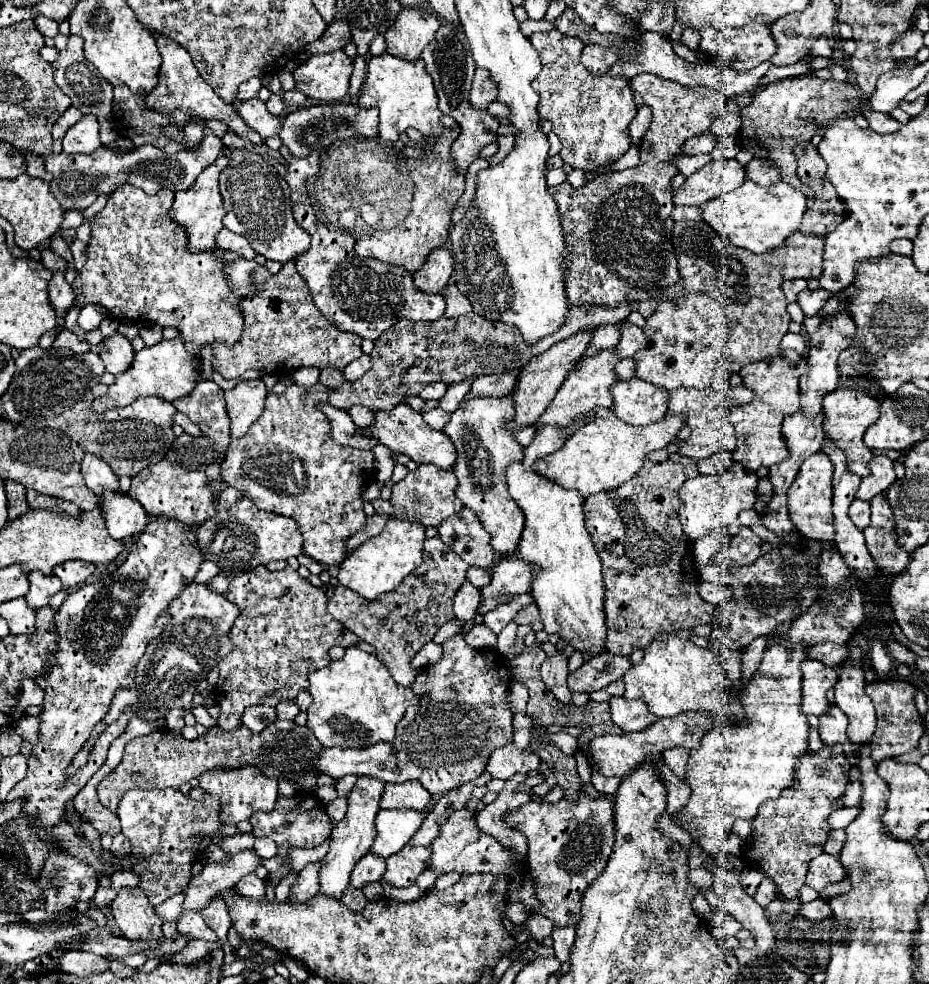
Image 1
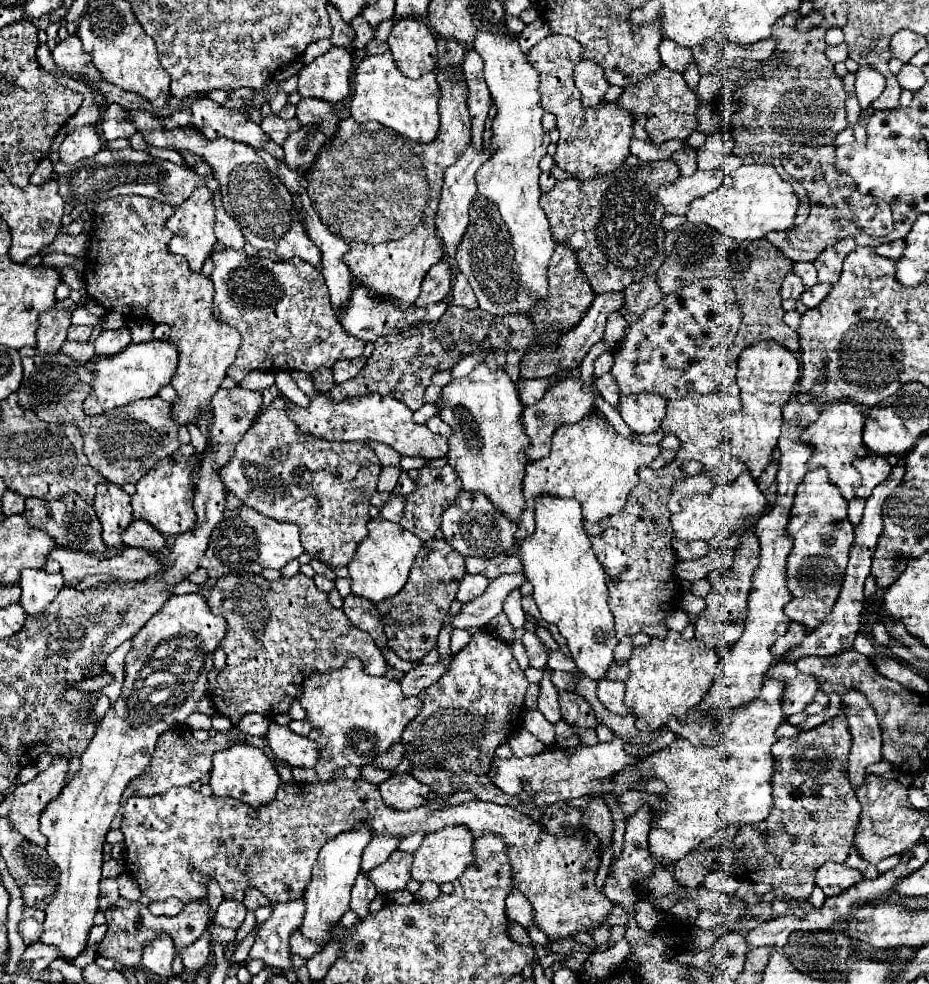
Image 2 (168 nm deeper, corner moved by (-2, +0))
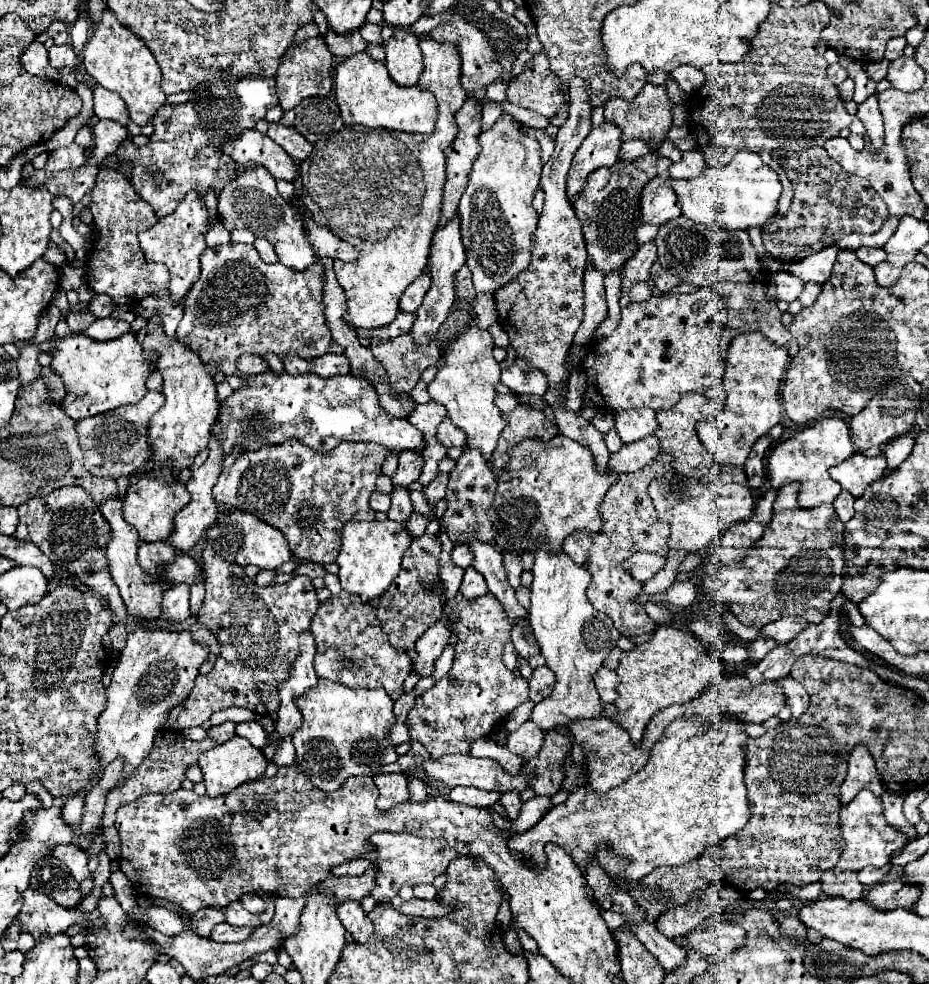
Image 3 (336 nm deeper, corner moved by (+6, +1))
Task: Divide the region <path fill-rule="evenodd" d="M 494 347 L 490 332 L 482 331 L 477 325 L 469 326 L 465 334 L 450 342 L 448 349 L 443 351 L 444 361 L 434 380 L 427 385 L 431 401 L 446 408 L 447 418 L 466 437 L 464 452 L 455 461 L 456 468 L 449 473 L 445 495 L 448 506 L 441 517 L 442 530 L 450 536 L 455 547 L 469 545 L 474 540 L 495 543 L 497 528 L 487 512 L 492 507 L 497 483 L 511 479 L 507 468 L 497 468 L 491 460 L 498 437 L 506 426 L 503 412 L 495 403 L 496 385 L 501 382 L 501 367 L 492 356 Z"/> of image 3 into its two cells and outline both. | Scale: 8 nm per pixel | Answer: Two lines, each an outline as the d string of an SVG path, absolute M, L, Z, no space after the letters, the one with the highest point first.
M477 325L469 326L465 334L450 342L448 349L443 351L444 361L441 362L434 380L427 385L427 391L431 401L442 404L446 408L450 422L465 434L463 449L481 451L485 464L492 470L499 483L509 481L511 473L507 468L497 468L491 460L498 437L506 426L503 412L495 403L496 385L501 382L501 367L492 356L494 347L490 332L482 331Z
M464 449L462 455L455 461L456 468L450 472L446 490L446 511L442 518L442 530L450 536L454 546L469 545L474 540L481 543L495 543L497 528L487 512L492 507L497 488L497 480L492 470L485 464L481 451Z

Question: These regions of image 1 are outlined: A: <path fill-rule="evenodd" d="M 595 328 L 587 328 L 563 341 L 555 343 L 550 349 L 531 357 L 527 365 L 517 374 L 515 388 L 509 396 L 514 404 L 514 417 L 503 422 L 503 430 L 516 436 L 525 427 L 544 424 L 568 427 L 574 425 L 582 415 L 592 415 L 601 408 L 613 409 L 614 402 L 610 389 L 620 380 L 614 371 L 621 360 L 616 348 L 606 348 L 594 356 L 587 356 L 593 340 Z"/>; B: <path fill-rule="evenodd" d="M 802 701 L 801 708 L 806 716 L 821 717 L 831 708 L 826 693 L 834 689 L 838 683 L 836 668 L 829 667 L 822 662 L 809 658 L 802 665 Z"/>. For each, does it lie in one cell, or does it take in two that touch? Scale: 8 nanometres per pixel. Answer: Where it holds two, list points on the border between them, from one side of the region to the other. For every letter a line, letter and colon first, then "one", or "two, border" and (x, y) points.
A: two, border (586, 356), (562, 381), (561, 386), (555, 392), (535, 425)
B: one

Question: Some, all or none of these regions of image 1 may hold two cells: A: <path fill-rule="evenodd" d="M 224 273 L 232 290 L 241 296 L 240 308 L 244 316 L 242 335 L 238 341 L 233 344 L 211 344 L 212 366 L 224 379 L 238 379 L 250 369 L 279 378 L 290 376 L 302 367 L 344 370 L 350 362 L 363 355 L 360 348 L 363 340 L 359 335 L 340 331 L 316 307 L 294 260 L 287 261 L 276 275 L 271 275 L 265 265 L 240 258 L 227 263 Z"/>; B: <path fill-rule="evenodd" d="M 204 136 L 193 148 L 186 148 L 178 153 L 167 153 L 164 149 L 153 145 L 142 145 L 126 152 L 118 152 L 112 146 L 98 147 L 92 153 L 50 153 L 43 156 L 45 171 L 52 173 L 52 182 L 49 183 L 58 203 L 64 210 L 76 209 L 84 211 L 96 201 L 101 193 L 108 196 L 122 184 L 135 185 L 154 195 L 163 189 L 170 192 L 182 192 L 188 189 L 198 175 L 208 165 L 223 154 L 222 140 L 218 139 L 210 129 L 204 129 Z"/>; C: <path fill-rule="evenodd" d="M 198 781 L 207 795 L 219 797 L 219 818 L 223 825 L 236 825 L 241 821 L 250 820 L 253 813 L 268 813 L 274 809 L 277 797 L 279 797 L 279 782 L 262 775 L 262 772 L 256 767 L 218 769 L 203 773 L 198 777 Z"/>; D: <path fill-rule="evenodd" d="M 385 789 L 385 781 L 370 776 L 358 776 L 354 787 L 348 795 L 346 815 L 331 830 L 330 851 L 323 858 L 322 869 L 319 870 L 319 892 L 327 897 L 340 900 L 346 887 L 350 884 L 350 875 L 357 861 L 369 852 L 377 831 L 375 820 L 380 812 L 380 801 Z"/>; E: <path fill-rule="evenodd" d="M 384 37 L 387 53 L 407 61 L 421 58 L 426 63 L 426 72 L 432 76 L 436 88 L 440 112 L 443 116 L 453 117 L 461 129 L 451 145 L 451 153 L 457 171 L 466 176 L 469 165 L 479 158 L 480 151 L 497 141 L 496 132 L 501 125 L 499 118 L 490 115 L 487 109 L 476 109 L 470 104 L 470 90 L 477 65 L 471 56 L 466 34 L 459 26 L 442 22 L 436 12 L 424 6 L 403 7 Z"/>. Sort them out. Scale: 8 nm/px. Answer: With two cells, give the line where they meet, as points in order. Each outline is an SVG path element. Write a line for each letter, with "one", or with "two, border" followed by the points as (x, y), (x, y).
A: one
B: one
C: one
D: one
E: two, border (442, 22), (435, 30), (434, 37), (421, 50), (421, 57)

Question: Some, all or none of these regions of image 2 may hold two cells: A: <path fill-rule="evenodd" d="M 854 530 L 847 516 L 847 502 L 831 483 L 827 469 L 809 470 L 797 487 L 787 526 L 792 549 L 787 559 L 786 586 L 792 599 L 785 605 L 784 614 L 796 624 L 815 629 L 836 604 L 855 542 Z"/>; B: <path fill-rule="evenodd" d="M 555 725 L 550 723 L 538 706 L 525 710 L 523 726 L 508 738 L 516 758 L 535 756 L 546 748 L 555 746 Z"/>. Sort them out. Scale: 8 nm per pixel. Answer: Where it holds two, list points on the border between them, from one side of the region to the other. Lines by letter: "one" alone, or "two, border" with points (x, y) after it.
A: one
B: two, border (522, 727), (531, 732), (546, 747)

